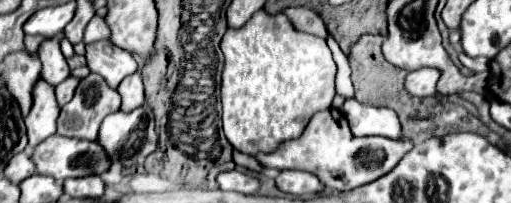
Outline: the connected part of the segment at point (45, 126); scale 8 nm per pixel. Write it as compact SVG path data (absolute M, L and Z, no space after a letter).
M37 79L31 95L33 95L33 105L29 115L25 117L29 149L33 149L45 137L57 131L57 117L59 117L59 105L53 97L53 85L45 83L43 79Z

